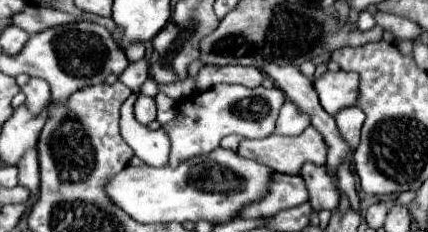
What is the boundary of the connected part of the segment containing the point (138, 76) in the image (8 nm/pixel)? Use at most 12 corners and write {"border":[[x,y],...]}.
{"border":[[139,59],[119,75],[133,93],[149,77],[147,59]]}

